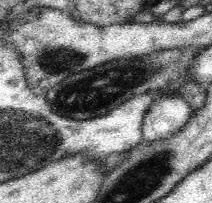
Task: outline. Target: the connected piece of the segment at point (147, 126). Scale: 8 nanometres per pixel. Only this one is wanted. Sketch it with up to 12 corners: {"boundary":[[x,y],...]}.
{"boundary":[[180,95],[158,96],[141,124],[143,139],[168,139],[188,123]]}

